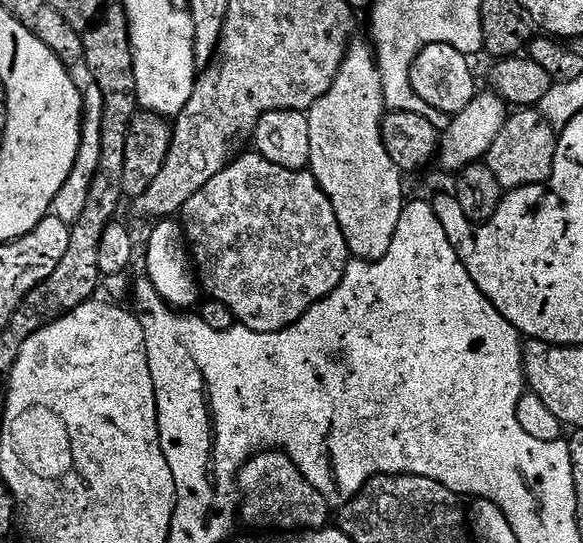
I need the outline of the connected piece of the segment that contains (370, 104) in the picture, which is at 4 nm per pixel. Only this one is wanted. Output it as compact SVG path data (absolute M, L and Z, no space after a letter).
M352 42L347 48L347 56L329 93L306 112L311 154L309 170L317 185L321 185L325 197L329 197L333 213L337 213L337 225L341 225L341 233L345 233L348 252L356 259L374 261L385 257L385 253L389 253L389 245L393 245L393 233L397 233L397 221L401 221L405 202L405 175L393 163L393 157L389 157L389 149L385 147L383 140L383 118L387 106L375 52L370 42L359 42Z

